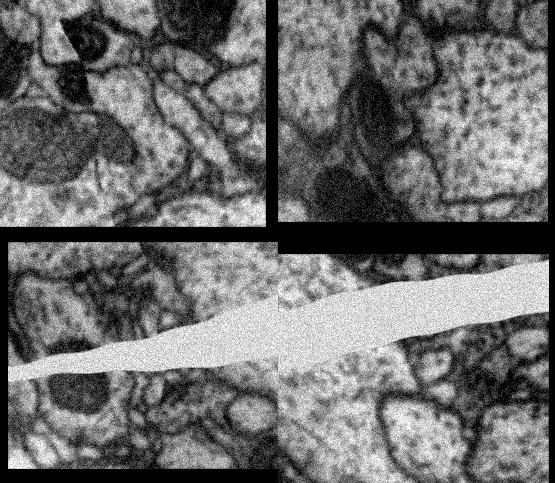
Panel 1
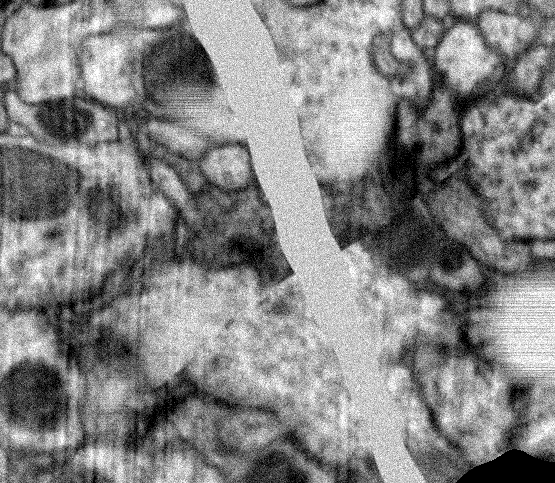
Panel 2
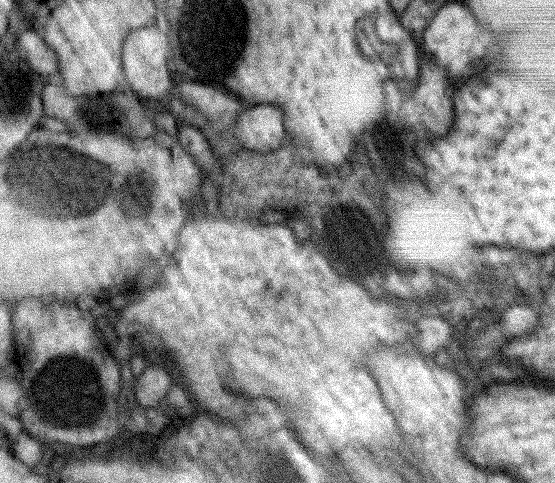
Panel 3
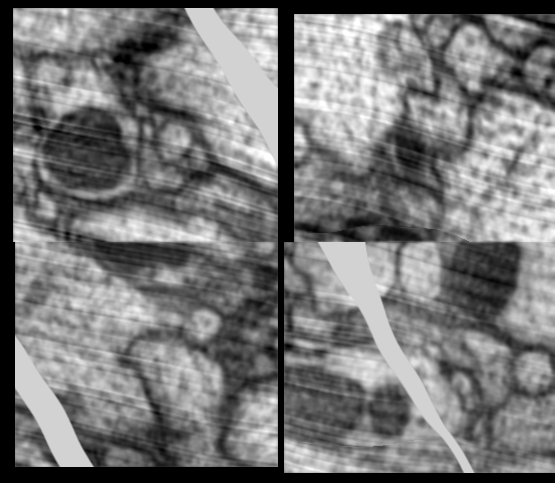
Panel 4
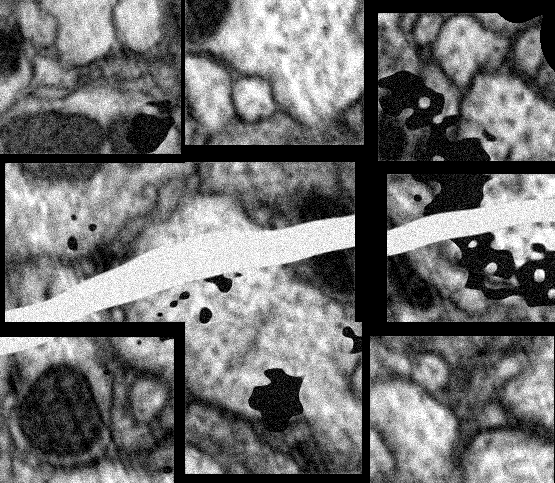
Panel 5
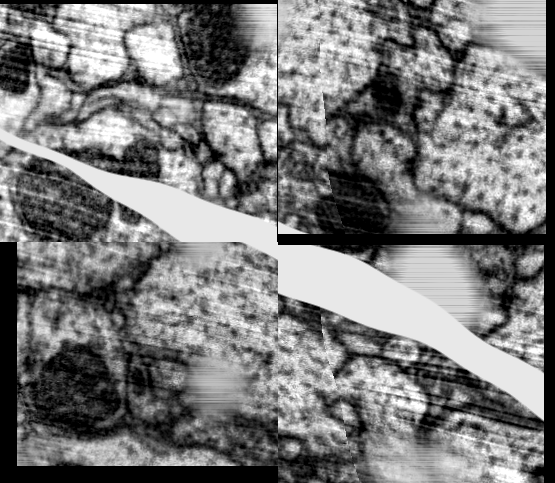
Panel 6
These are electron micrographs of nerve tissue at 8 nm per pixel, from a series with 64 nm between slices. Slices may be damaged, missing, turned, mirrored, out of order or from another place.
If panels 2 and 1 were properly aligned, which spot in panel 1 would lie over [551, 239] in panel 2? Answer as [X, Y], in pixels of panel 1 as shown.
[492, 196]

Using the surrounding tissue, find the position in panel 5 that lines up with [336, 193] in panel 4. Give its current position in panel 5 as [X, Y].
[290, 171]

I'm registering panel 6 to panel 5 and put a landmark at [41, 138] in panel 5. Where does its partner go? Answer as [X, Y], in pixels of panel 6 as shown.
[51, 187]

